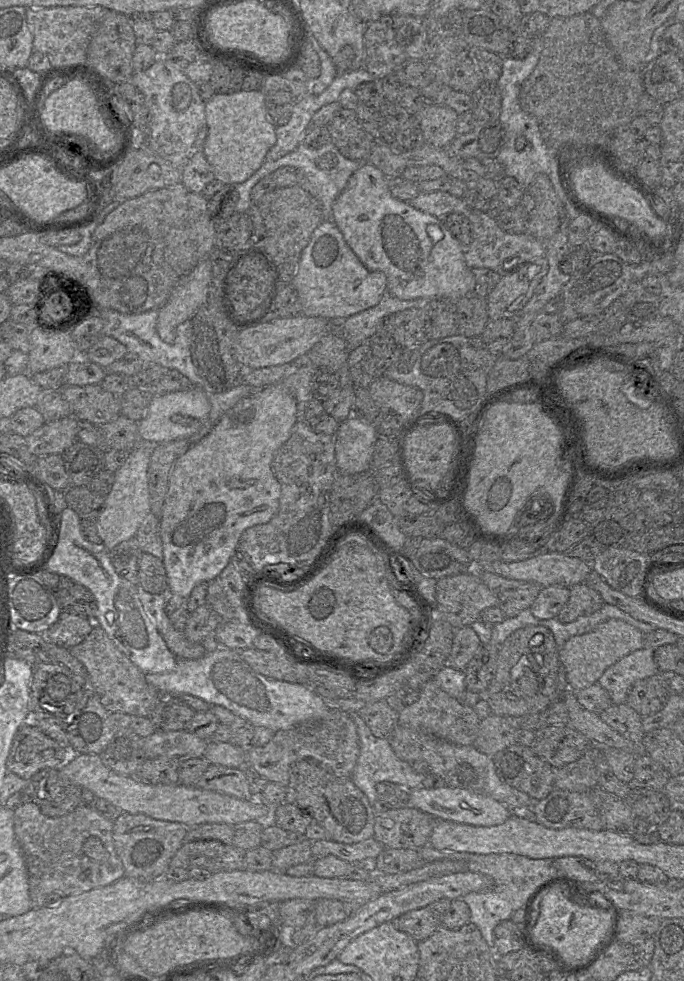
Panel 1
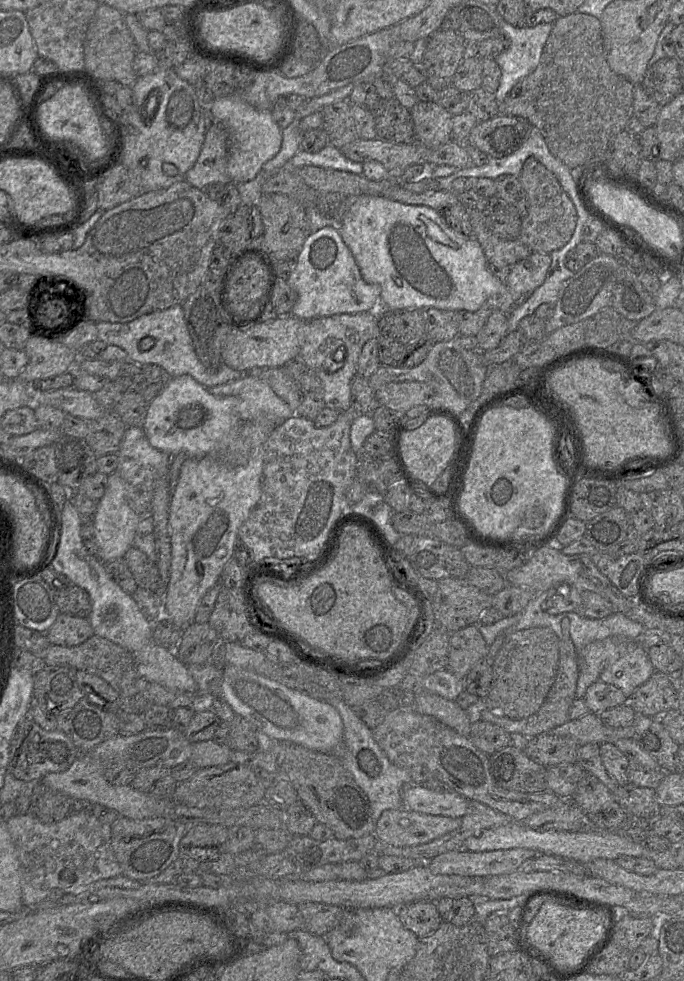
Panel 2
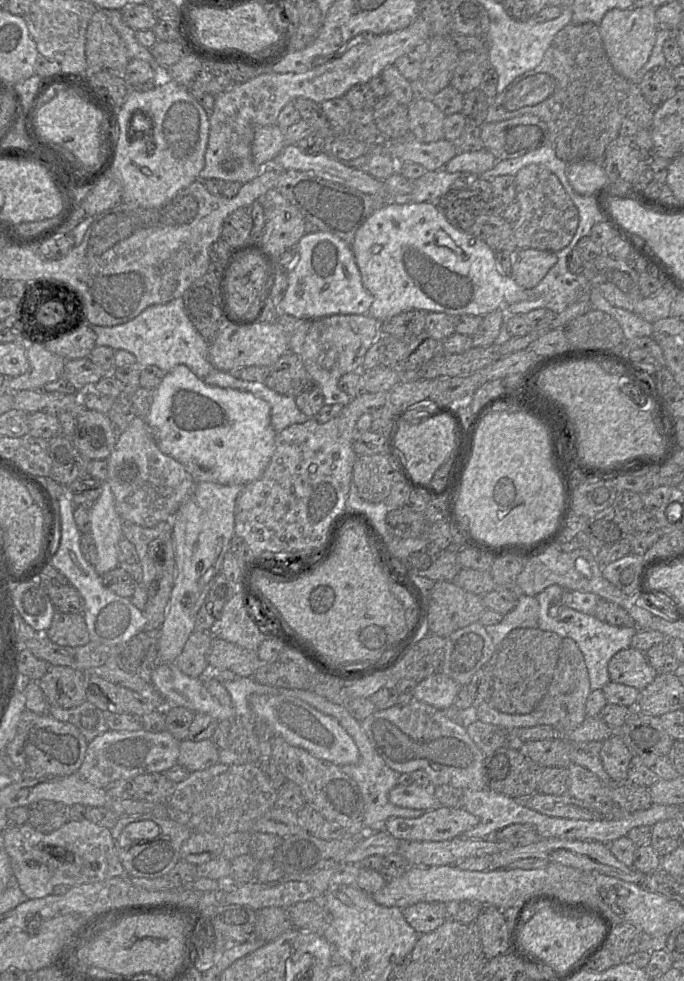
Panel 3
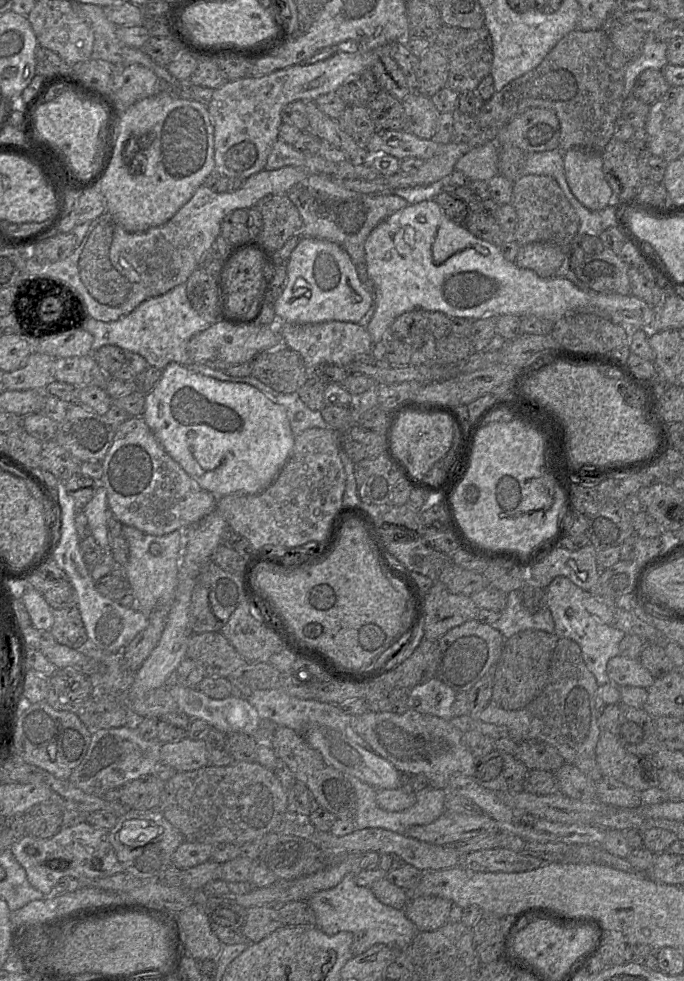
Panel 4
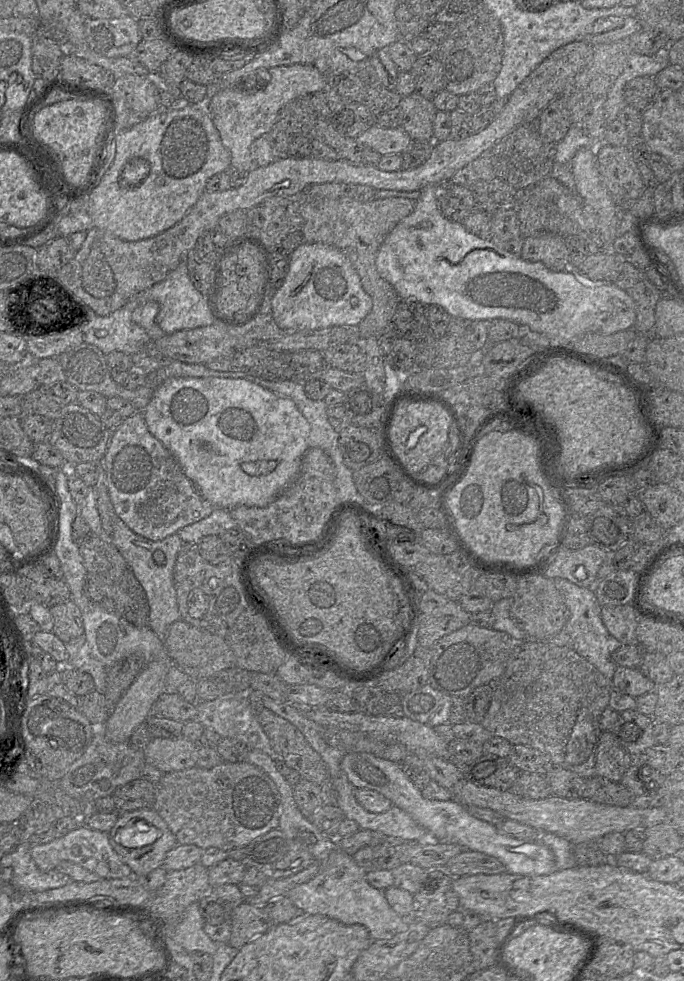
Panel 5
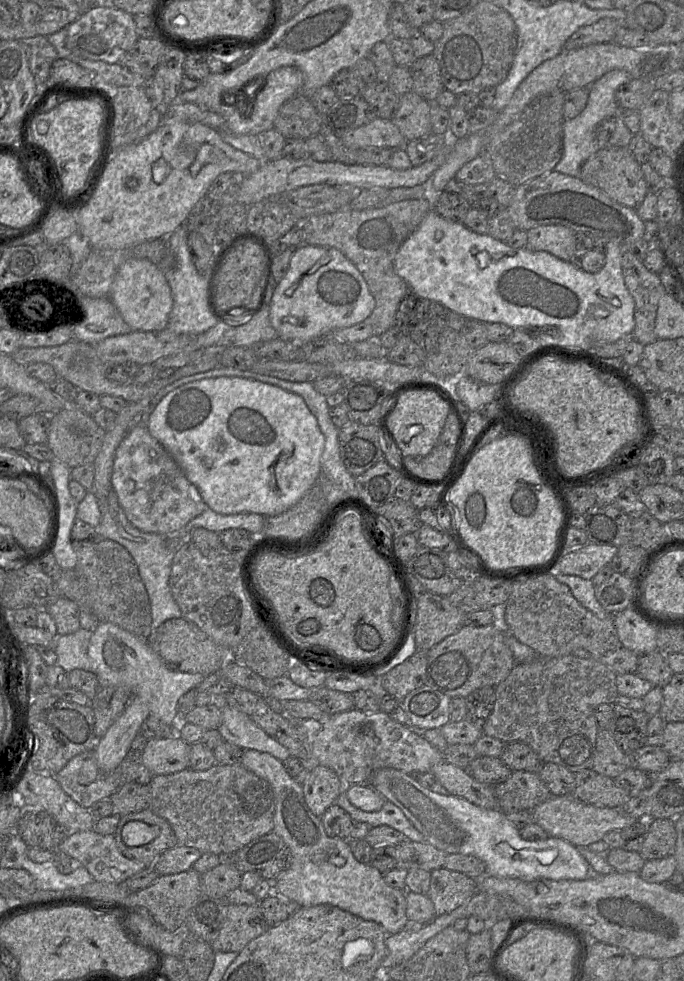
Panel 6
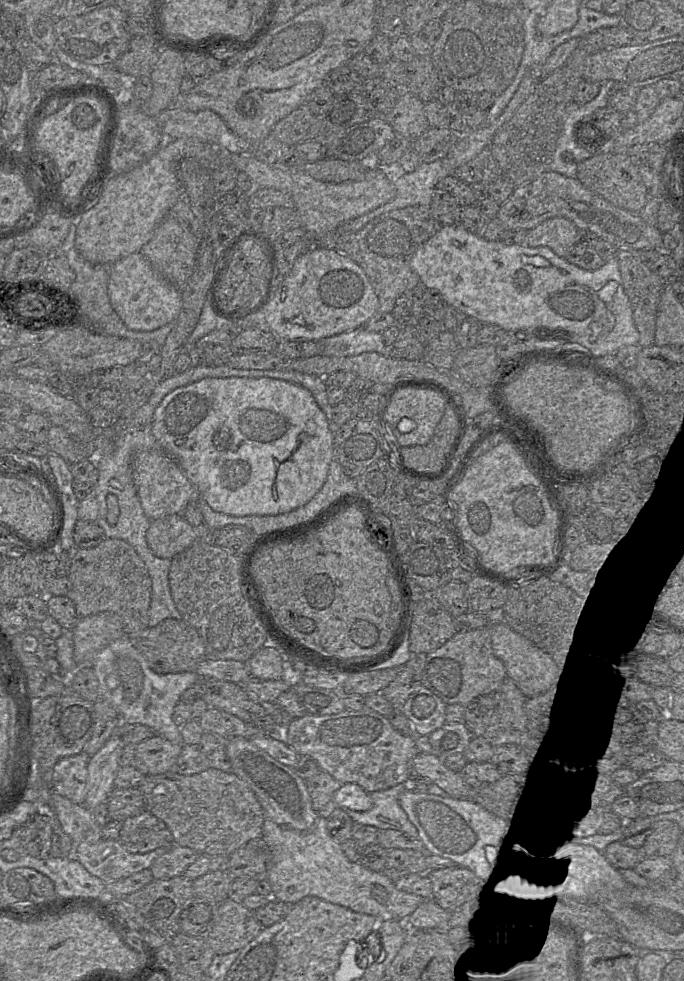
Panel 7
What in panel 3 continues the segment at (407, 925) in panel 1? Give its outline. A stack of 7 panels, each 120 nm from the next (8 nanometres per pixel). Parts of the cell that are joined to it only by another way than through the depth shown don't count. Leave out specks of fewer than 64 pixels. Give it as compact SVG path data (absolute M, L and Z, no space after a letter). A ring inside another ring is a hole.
M419 902L403 908L403 917L419 935L427 934L446 921L445 904L442 902Z

